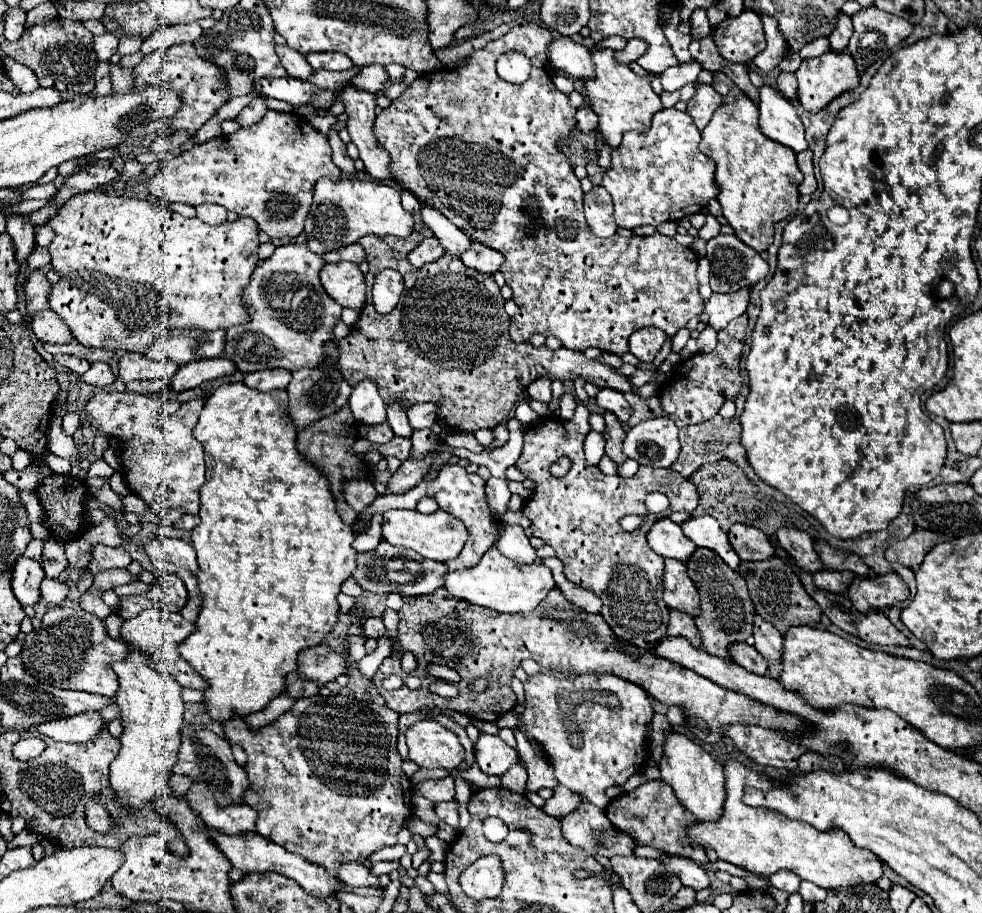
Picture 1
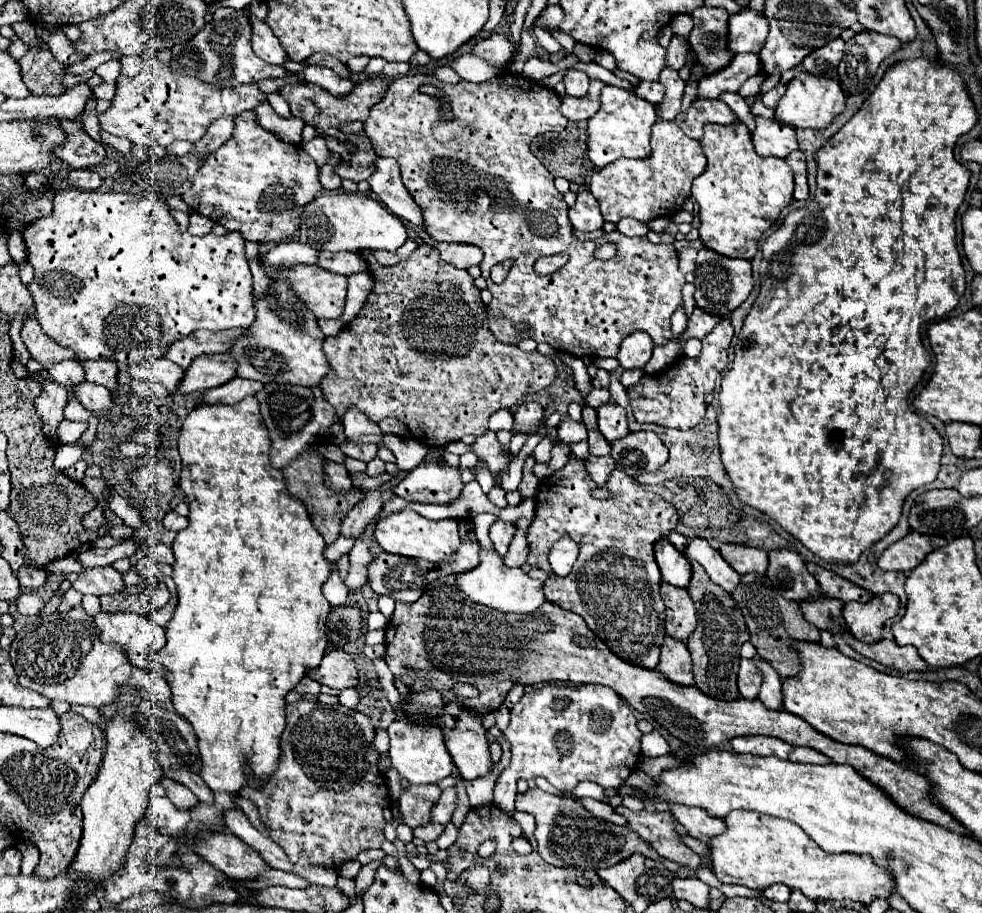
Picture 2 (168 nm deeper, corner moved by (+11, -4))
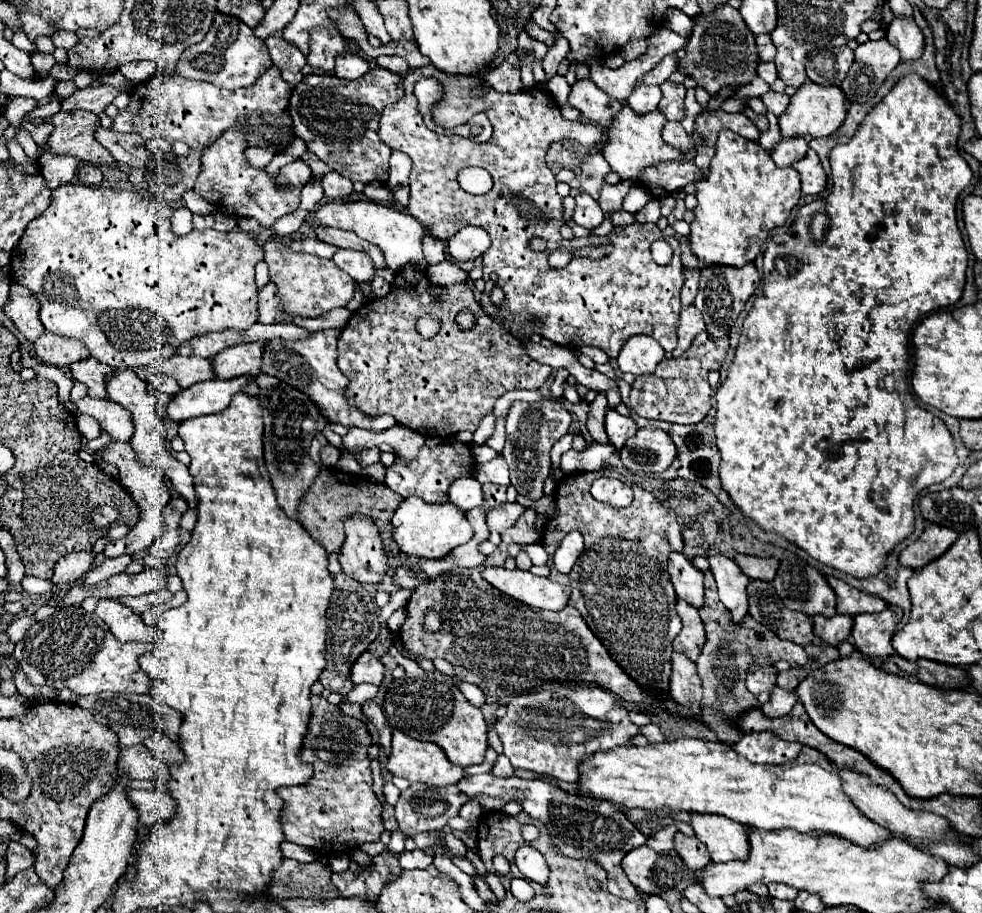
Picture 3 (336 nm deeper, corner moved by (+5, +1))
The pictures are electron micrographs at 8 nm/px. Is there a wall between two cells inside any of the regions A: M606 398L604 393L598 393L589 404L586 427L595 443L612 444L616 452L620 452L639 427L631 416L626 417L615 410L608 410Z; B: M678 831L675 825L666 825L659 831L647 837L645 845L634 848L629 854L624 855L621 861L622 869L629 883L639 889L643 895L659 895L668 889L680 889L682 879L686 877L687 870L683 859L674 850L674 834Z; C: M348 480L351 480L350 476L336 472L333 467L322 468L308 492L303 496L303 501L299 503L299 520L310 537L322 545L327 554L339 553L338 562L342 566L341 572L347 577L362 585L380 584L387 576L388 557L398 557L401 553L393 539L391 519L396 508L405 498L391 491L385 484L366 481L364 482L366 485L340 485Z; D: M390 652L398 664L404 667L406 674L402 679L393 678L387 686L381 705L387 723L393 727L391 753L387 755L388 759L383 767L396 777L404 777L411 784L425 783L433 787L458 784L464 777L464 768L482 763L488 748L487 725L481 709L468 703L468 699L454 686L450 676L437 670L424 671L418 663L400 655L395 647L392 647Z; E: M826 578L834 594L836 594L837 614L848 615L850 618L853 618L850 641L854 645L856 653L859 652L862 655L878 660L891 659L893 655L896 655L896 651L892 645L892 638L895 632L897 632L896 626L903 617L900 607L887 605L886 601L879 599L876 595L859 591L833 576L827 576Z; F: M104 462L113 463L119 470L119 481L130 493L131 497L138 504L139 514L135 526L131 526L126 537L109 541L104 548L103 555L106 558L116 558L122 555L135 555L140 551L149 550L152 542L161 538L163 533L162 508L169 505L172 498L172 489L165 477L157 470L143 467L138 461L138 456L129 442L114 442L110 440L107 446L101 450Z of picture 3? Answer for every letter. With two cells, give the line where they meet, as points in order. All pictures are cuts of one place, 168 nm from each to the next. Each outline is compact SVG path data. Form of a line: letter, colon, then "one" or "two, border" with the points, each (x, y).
A: two, border (607, 409), (604, 416), (604, 428), (609, 443)
B: two, border (645, 844), (657, 851), (673, 850)
C: two, border (339, 552), (345, 538), (344, 520), (349, 515), (362, 514), (375, 525), (387, 557)
D: two, border (393, 729), (399, 729), (418, 740), (433, 742), (452, 762), (463, 768)
E: two, border (887, 605), (879, 612), (861, 612), (853, 618)
F: one

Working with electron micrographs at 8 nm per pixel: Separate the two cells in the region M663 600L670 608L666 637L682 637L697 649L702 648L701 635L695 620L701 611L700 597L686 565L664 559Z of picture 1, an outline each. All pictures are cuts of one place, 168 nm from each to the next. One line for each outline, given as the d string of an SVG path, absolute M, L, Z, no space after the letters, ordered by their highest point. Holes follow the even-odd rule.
M664 559L663 587L666 606L696 620L701 611L700 597L686 565L678 560Z
M670 609L670 619L666 637L682 637L697 649L702 648L701 635L692 616Z

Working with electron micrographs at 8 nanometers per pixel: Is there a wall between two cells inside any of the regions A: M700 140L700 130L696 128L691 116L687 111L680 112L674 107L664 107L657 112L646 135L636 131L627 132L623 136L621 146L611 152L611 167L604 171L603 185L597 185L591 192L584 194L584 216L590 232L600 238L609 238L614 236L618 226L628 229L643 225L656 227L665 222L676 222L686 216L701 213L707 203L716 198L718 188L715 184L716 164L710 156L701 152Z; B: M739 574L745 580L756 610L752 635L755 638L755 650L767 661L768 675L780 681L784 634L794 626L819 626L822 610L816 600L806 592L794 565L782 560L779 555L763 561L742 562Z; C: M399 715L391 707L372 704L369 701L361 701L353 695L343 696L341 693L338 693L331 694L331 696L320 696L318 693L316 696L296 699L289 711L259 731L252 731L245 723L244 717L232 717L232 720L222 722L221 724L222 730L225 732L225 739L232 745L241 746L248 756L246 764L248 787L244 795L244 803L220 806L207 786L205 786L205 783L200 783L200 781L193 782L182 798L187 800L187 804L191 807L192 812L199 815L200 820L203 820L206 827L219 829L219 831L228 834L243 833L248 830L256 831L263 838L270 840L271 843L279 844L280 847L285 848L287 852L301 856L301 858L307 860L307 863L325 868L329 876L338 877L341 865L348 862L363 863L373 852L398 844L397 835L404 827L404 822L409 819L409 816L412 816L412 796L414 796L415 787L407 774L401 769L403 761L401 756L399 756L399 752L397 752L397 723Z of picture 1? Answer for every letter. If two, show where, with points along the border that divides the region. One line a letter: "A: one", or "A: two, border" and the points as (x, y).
A: two, border (603, 184), (610, 195), (613, 218), (618, 225)
B: two, border (756, 615), (760, 615), (783, 635)
C: two, border (244, 803), (247, 803), (256, 812), (254, 820), (255, 830)

